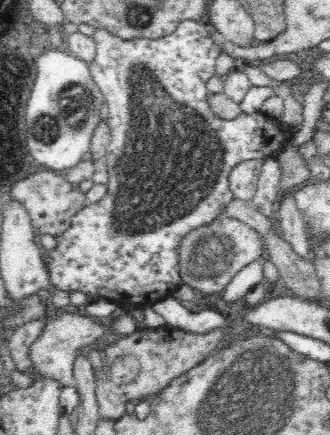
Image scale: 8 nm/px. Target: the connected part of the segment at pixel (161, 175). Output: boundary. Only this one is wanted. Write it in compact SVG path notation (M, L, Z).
M181 20L172 34L158 40L146 37L136 37L135 39L124 39L108 31L106 27L96 27L93 38L95 40L96 53L94 61L89 63L92 77L103 92L105 99L103 108L108 124L108 132L112 136L110 144L106 146L104 154L107 162L107 174L109 179L106 183L107 193L102 200L97 203L89 203L88 207L74 216L70 228L56 236L56 247L51 251L44 251L44 260L49 271L49 282L53 290L82 292L93 298L110 299L117 303L130 303L132 307L152 307L162 300L172 296L172 293L180 288L180 265L178 265L177 244L182 235L196 228L198 225L209 223L215 216L223 215L221 208L230 200L234 199L232 191L229 189L229 170L239 162L268 156L276 156L283 150L288 136L291 135L288 125L282 122L281 118L268 118L261 112L242 112L232 120L224 120L214 113L210 105L210 96L207 94L206 83L216 75L216 60L220 56L221 48L218 46L216 34L204 22L195 20Z

